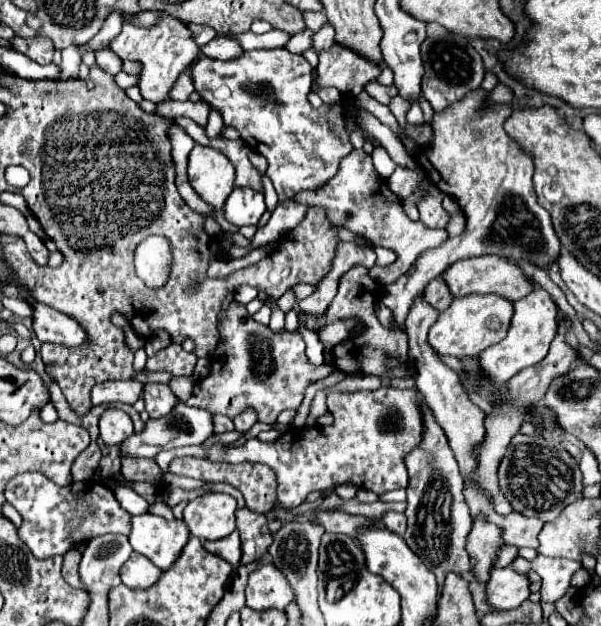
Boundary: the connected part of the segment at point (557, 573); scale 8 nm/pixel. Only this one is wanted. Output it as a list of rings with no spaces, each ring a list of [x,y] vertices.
[[[537,554],[537,558],[531,562],[517,556],[517,560],[513,560],[511,568],[517,570],[519,574],[525,574],[525,576],[529,570],[535,570],[543,582],[541,602],[555,604],[561,596],[565,596],[571,576],[575,570],[581,568],[581,564],[575,560],[567,560],[567,558],[547,558],[547,556]]]

